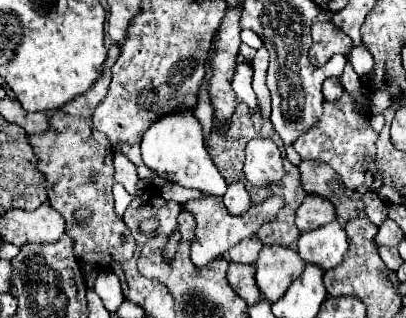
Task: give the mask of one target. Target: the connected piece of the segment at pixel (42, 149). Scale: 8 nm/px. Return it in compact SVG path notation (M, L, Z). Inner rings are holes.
M110 43L104 73L94 83L94 87L88 89L84 95L76 97L74 101L70 101L68 105L54 111L48 119L48 131L38 135L28 135L28 143L32 145L32 151L38 159L36 167L46 177L50 207L64 217L66 235L74 239L74 255L78 255L80 263L86 263L86 259L94 259L94 265L98 269L102 265L110 267L112 263L128 261L136 248L135 239L114 211L114 201L112 201L114 151L106 135L94 131L92 125L94 107L98 107L98 103L102 103L102 99L106 97L110 85L110 67L116 63L116 59L118 59L118 47ZM80 207L92 211L92 219L86 225L78 225L72 217L72 213Z

